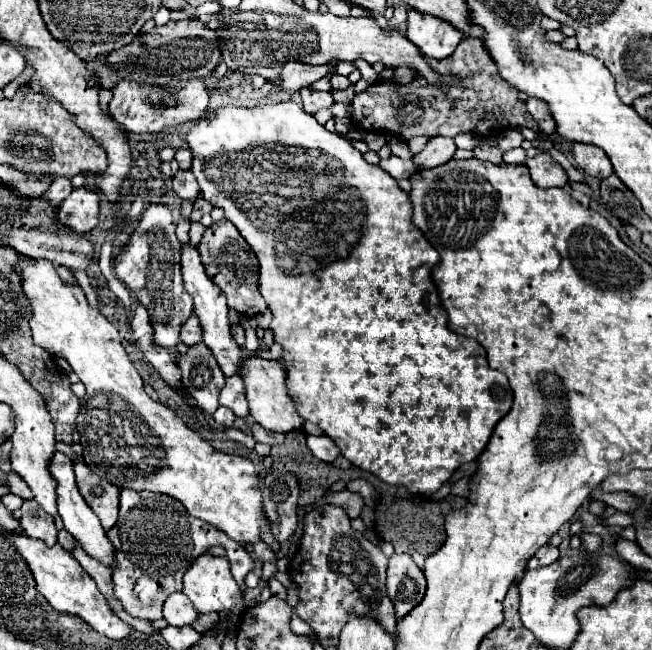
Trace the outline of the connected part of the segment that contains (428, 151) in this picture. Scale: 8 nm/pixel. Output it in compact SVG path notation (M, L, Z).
M434 136L428 140L426 148L414 158L414 164L416 168L434 168L434 166L446 164L452 158L454 150L456 150L454 138Z

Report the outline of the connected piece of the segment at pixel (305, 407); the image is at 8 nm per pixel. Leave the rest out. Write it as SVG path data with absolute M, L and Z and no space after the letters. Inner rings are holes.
M282 102L270 106L254 106L254 108L238 108L238 106L220 106L214 114L198 120L190 132L186 134L190 150L194 154L196 180L200 184L202 196L212 204L220 206L226 212L226 218L238 228L244 240L252 246L260 262L260 294L264 296L270 312L272 312L272 332L274 340L282 344L284 368L288 382L290 398L298 408L298 414L318 424L326 436L330 436L340 448L342 456L346 456L354 466L360 466L366 472L376 474L382 482L394 486L406 486L414 494L434 494L442 484L450 480L458 466L476 460L486 448L494 426L510 412L512 408L512 390L508 378L492 370L486 360L486 350L478 346L476 340L454 334L448 328L448 314L440 306L436 296L436 286L432 280L432 268L440 262L440 254L426 242L422 232L412 224L412 204L410 196L398 186L398 182L384 172L380 166L374 166L364 160L364 156L340 134L328 132L316 118L302 110L296 102ZM262 172L272 174L272 198L256 198L264 188L264 178L258 176Z

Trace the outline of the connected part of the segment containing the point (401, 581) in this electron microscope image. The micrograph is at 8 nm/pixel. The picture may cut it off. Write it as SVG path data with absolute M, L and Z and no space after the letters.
M392 554L388 560L386 592L394 604L396 620L402 620L410 608L418 606L426 592L424 572L414 564L410 554Z

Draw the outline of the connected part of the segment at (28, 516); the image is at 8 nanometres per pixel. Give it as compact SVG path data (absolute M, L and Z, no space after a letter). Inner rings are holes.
M24 500L20 510L22 510L22 518L20 518L22 532L26 532L32 538L40 538L48 546L52 546L56 542L56 534L58 534L56 526L54 526L54 518L50 514L46 514L44 508L34 500Z

